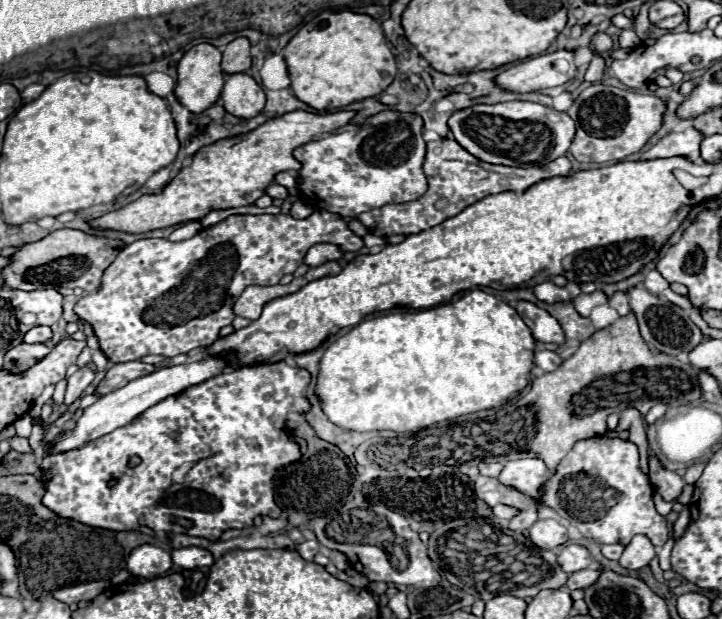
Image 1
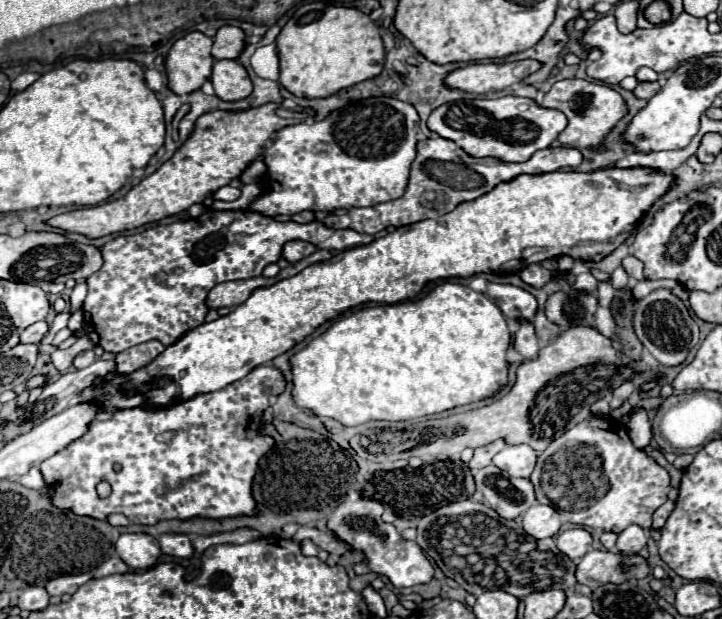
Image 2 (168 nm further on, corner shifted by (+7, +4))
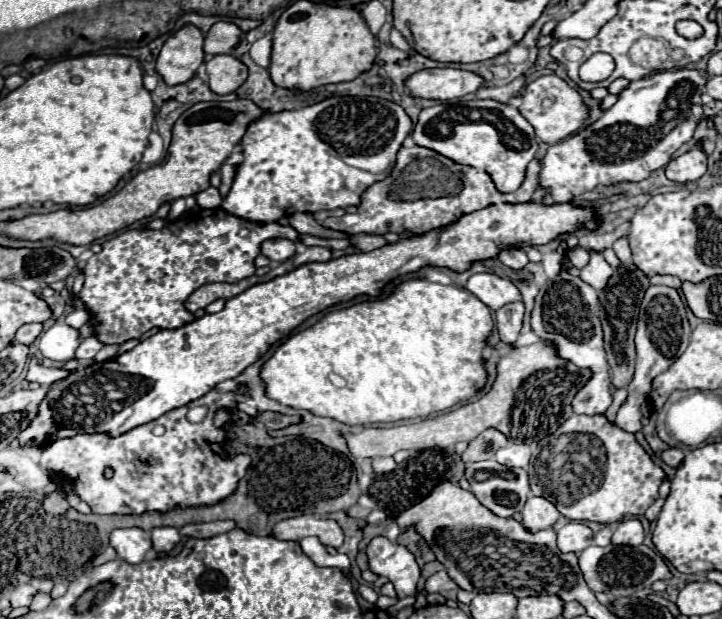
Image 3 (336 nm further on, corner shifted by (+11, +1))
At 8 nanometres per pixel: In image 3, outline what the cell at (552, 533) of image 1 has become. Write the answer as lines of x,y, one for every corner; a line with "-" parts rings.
529,497
525,507
523,507
523,511
521,511
521,515
523,515
525,529
535,533
535,531
553,527
553,523
559,519
561,513
545,497

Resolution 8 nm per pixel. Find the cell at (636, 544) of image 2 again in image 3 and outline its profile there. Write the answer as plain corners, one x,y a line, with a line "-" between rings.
623,519
615,533
613,533
613,543
615,545
641,545
643,543
643,525
639,519

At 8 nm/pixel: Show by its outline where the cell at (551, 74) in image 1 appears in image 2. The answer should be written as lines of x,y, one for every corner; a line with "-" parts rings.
517,60
517,62
489,62
489,64
469,64
449,74
445,82
451,88
465,92
485,94
487,90
503,90
513,82
521,82
527,74
533,74
543,64
537,60

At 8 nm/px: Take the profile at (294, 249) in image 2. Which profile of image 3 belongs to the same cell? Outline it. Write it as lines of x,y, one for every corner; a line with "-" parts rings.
267,239
261,243
261,253
271,261
281,263
295,253
295,243
289,239

